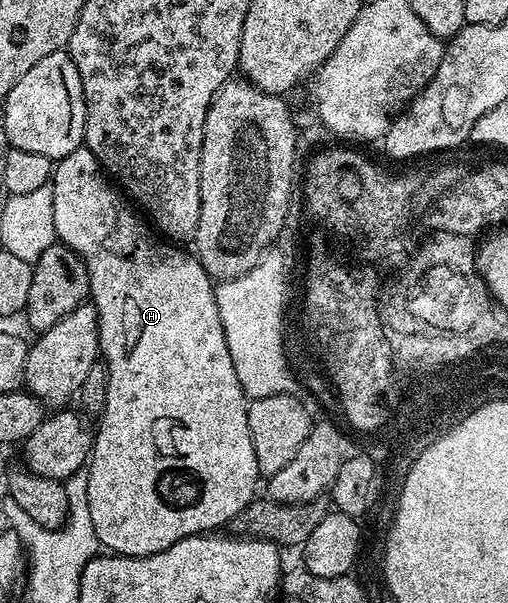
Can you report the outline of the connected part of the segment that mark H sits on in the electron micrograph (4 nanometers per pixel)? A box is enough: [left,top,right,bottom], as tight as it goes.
[51,146,259,556]

